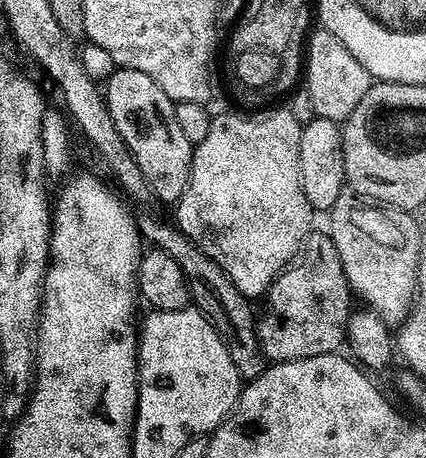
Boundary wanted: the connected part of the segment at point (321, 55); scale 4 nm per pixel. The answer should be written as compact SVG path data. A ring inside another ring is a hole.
M317 29L313 35L306 39L306 79L308 75L308 103L312 106L311 114L318 119L329 119L335 123L343 124L345 119L358 109L358 101L366 97L374 82L372 75L355 59L334 37L334 33Z

